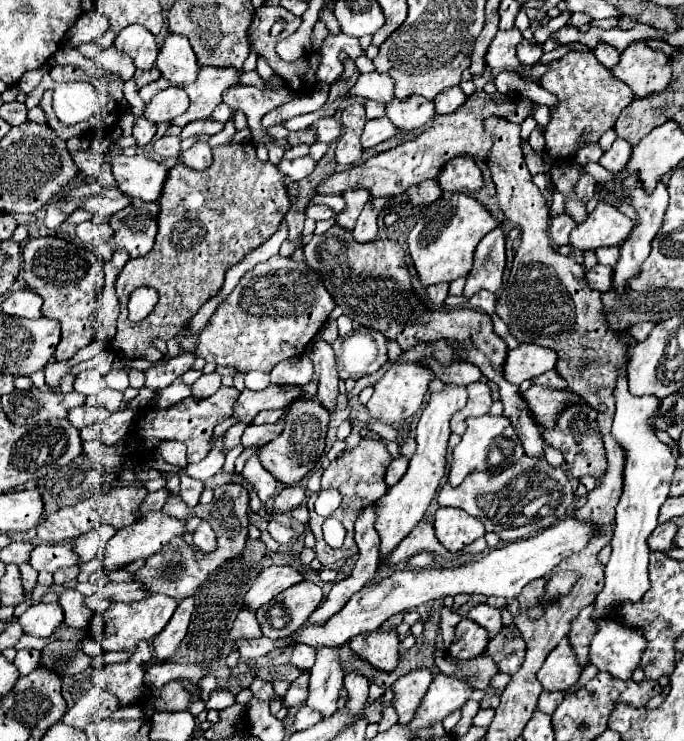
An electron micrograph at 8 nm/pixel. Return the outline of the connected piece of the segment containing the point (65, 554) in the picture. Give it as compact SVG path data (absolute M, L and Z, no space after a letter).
M41 544L35 546L29 558L29 564L41 572L57 572L59 568L77 564L77 556L73 554L73 548L69 544Z

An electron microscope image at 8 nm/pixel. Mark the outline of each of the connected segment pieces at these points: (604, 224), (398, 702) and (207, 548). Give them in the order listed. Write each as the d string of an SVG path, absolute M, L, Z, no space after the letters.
M599 202L587 218L575 226L569 236L569 244L577 250L595 250L599 246L617 246L629 234L633 220L619 212L615 206Z
M421 668L421 670L411 670L409 674L397 678L391 686L393 690L393 706L397 710L399 716L399 724L409 722L409 718L413 718L415 710L417 710L417 702L421 700L421 694L425 694L425 690L429 688L433 676L429 670Z
M201 522L199 524L199 528L193 534L193 542L205 554L211 554L211 552L217 550L217 538L213 534L213 528L207 522Z

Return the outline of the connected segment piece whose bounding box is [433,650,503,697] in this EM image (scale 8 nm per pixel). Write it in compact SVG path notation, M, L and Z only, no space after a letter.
M436 650L433 658L443 674L466 679L474 688L484 690L489 694L500 697L503 693L503 690L496 690L490 686L491 678L499 672L492 658L479 655L471 660L456 660L442 650Z

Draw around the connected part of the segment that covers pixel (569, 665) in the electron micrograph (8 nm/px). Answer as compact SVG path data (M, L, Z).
M565 638L545 658L541 670L537 672L537 680L541 682L543 690L567 690L579 680L579 674L581 666L577 666L569 640Z

